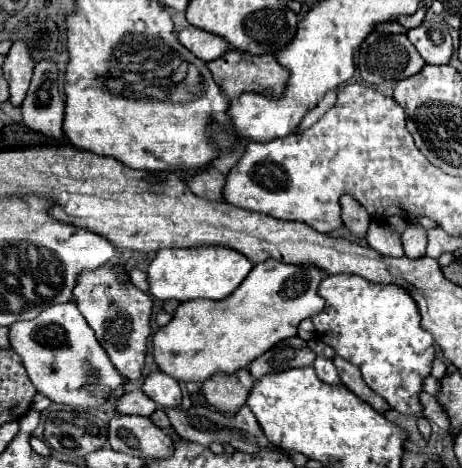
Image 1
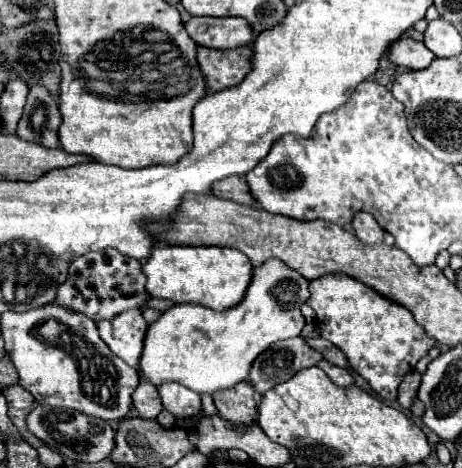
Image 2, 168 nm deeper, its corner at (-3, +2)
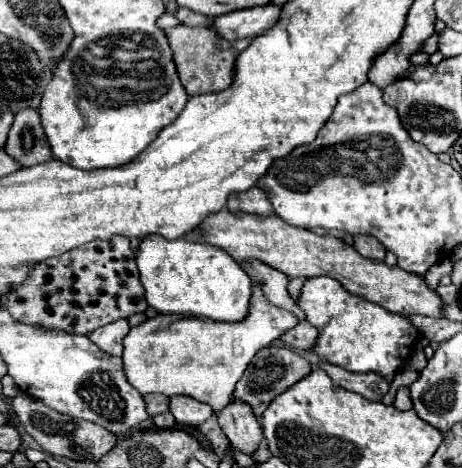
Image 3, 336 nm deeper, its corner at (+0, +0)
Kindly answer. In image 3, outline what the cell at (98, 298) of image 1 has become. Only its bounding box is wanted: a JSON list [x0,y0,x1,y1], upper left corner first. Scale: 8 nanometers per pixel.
[89,320,129,356]

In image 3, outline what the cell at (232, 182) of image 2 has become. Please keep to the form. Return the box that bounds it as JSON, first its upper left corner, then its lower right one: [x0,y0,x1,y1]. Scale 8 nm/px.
[227,188,275,216]

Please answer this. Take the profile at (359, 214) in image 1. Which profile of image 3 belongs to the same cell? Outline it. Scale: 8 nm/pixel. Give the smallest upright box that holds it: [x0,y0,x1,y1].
[353,236,385,262]

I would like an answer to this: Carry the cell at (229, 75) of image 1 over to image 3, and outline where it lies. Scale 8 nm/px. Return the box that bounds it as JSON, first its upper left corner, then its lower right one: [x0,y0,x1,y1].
[163,26,237,96]

